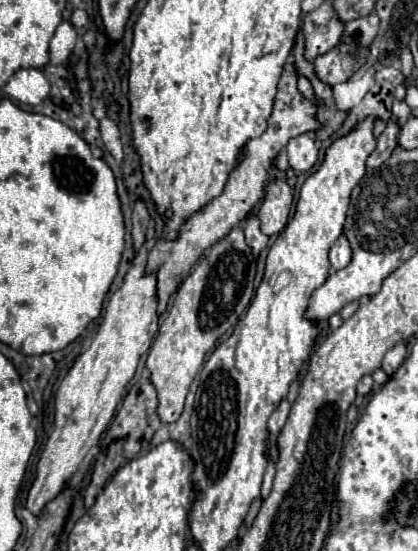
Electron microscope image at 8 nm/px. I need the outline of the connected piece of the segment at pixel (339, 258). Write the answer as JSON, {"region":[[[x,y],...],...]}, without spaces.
{"region":[[[341,235],[329,251],[329,263],[331,263],[329,273],[337,273],[337,269],[343,269],[345,265],[349,265],[349,261],[351,261],[351,247],[347,237]]]}

